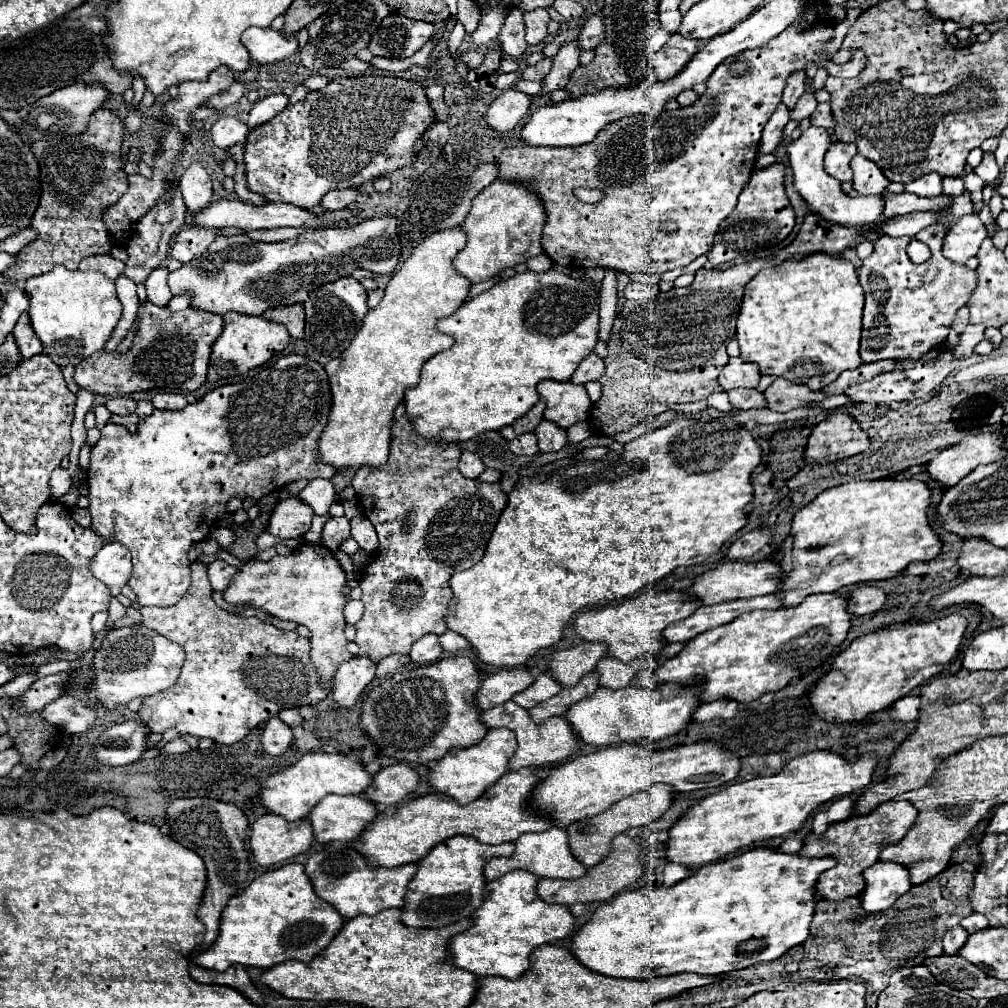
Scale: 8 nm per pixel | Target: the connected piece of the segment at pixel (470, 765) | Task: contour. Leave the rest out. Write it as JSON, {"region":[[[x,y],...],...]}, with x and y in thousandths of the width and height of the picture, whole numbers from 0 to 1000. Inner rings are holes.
{"region":[[[487,722],[477,736],[473,736],[465,742],[445,744],[428,762],[428,780],[434,786],[449,790],[455,798],[465,798],[465,796],[473,794],[483,782],[487,782],[505,764],[505,754],[511,748],[511,742],[513,742],[513,734],[511,734],[509,724]]]}

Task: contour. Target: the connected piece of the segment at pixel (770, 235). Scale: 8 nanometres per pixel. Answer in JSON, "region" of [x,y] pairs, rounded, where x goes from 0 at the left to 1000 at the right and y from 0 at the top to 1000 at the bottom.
{"region":[[[765,163],[761,167],[751,167],[745,171],[743,181],[733,192],[729,208],[721,214],[719,226],[709,232],[705,242],[705,250],[701,250],[701,258],[707,264],[729,256],[747,256],[759,246],[771,244],[777,240],[789,224],[787,206],[777,188],[777,163]]]}

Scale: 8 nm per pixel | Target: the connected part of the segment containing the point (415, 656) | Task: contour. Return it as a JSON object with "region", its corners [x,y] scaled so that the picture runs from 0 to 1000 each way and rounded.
{"region":[[[426,629],[426,631],[420,631],[418,635],[414,635],[406,647],[408,655],[414,657],[414,659],[428,659],[432,657],[436,651],[438,651],[438,641],[436,641],[436,635],[434,631]]]}

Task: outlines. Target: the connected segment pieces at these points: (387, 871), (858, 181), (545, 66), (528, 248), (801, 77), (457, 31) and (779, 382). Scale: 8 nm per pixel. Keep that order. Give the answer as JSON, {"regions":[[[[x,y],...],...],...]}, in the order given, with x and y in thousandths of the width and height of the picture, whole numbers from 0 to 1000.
{"regions":[[[[326,837],[324,841],[313,845],[307,851],[303,865],[309,871],[314,889],[322,895],[330,895],[334,905],[346,913],[356,907],[370,909],[384,901],[400,901],[404,879],[410,873],[410,867],[414,865],[414,857],[400,857],[394,861],[368,861],[364,851],[358,849],[352,841]]],[[[852,153],[844,159],[844,167],[846,167],[846,173],[848,173],[846,175],[846,187],[854,194],[874,192],[882,183],[882,179],[874,171],[874,167],[870,167],[870,163],[866,163],[864,159],[860,159]]],[[[539,58],[531,65],[521,65],[519,77],[521,79],[539,79],[545,73],[547,67],[549,67],[549,60],[547,58]]],[[[491,179],[467,200],[467,208],[457,222],[459,230],[463,232],[463,244],[451,254],[449,266],[457,274],[465,276],[467,282],[473,282],[493,274],[503,266],[521,262],[525,256],[539,252],[535,240],[539,222],[539,202],[531,192],[527,192],[519,183]]],[[[793,69],[781,77],[781,85],[777,89],[777,101],[781,103],[781,107],[787,107],[797,91],[799,91],[799,71]]],[[[454,22],[444,37],[444,49],[448,55],[452,54],[461,34],[462,31],[459,25]]],[[[769,375],[769,379],[757,389],[761,405],[767,409],[783,409],[789,405],[801,405],[807,399],[822,395],[816,387],[803,387],[799,381],[787,381],[779,375]]]]}

